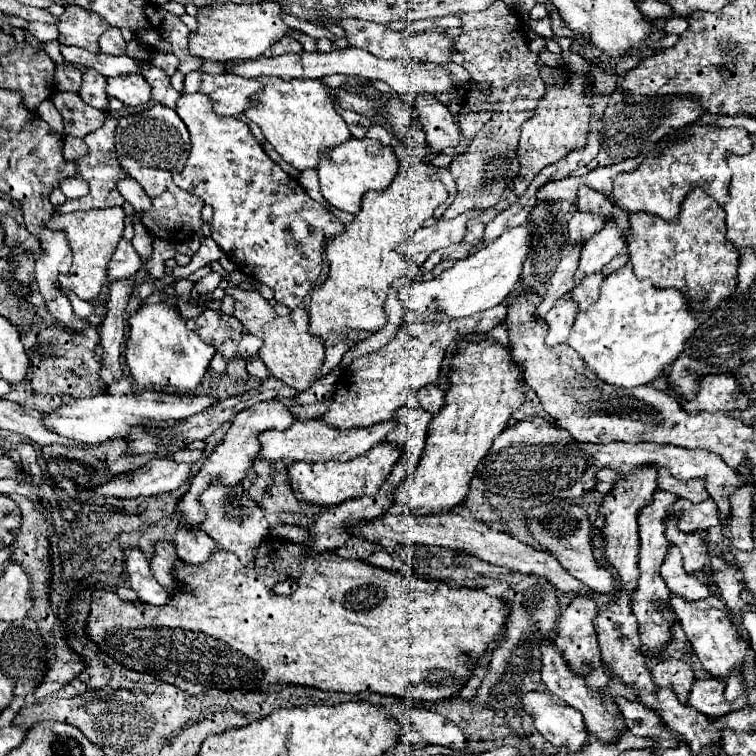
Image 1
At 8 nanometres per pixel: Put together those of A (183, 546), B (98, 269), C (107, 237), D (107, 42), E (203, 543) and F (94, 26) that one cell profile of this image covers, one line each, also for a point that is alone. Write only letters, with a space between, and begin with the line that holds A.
A E
B C
D
F

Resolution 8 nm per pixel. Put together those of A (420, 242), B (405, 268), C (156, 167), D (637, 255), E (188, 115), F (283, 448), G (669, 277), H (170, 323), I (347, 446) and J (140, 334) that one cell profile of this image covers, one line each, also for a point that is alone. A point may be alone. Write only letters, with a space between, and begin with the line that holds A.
A
B
C
D G
E
F I
H J

